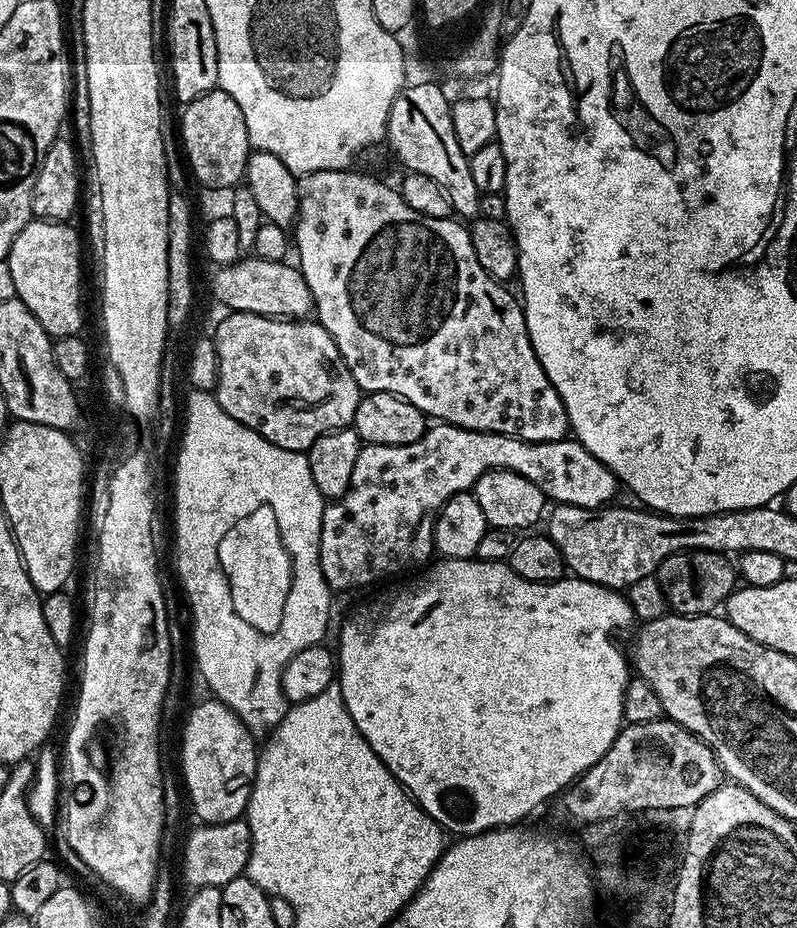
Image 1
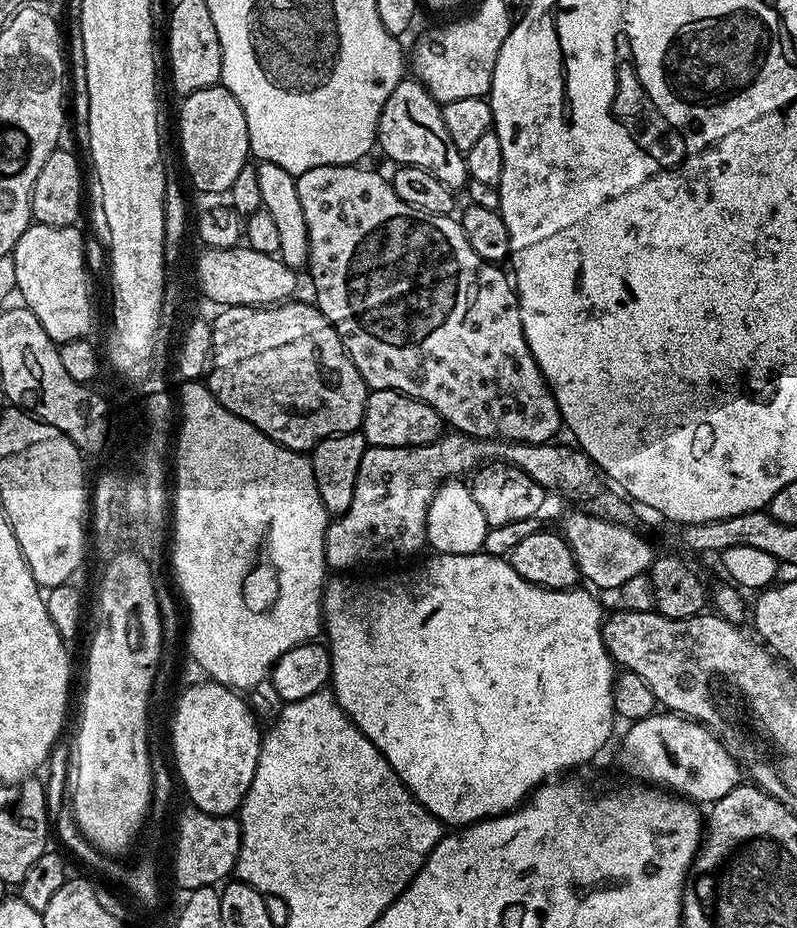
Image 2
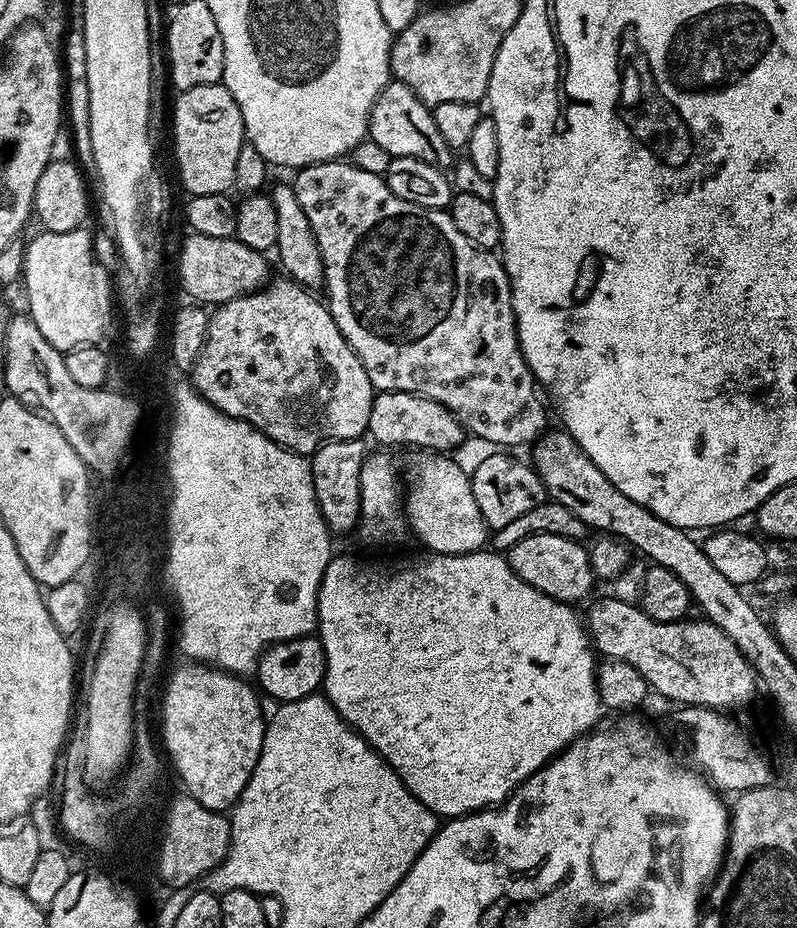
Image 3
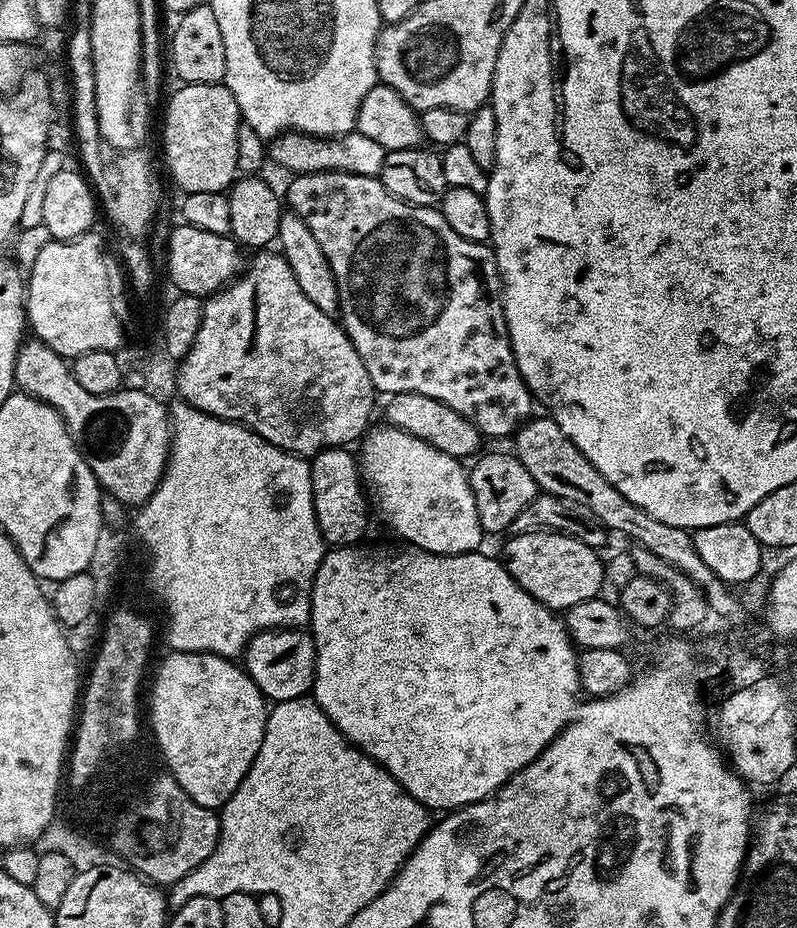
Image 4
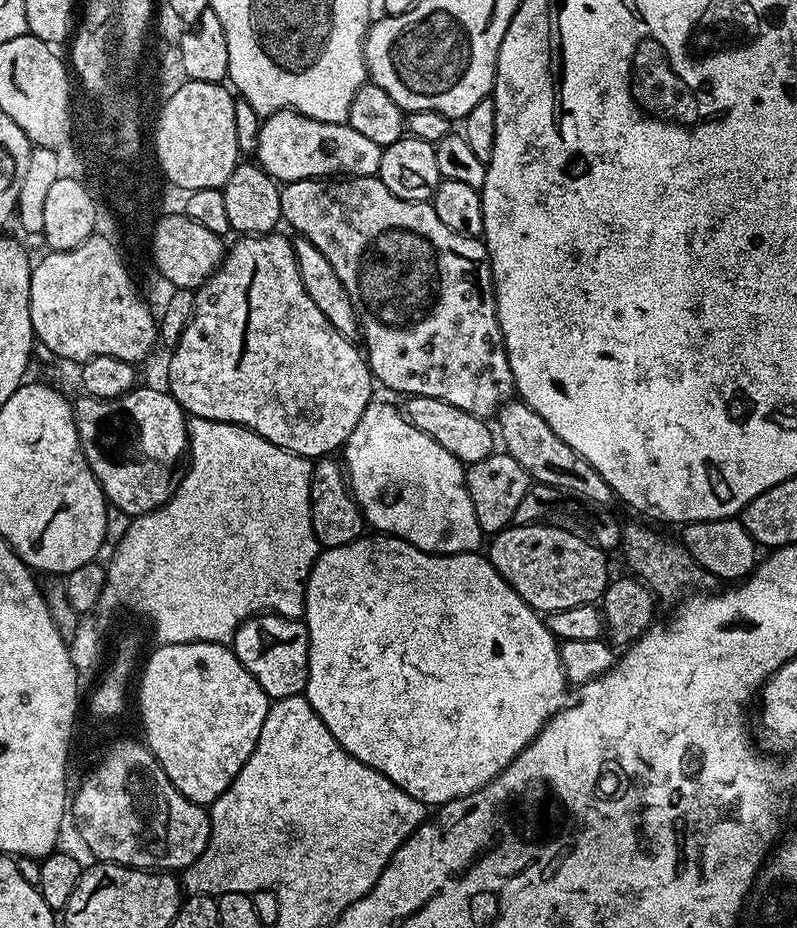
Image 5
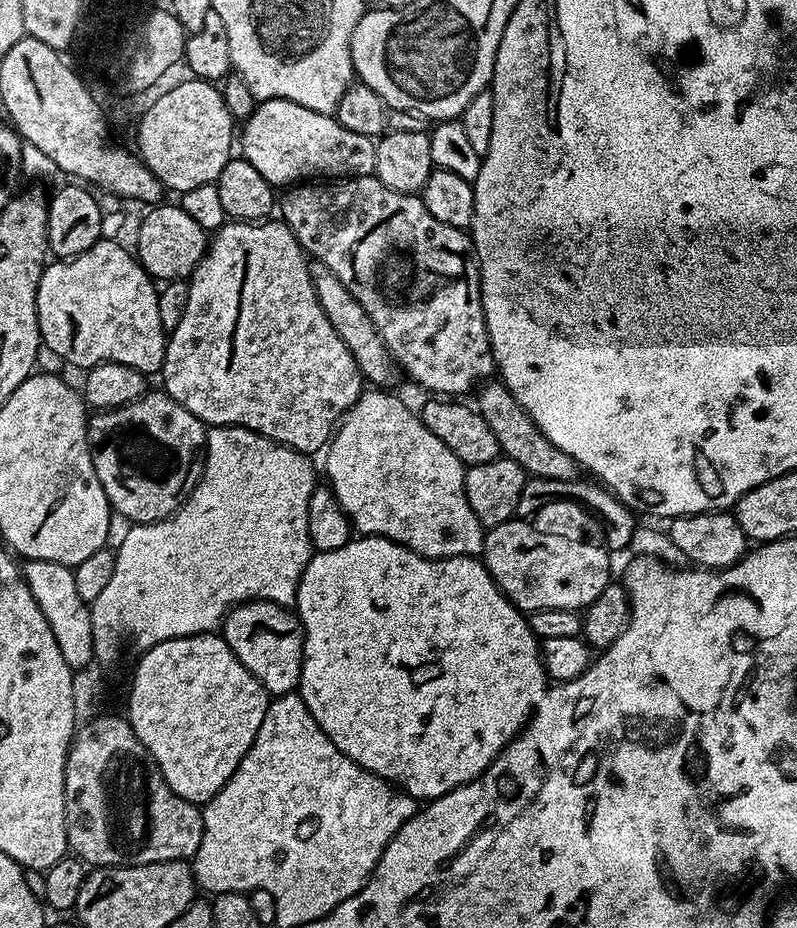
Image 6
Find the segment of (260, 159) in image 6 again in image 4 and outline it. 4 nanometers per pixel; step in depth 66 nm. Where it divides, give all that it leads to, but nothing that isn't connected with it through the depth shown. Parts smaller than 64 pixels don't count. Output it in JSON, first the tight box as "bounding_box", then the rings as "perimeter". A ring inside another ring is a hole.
{"bounding_box":[270,131,385,177],"perimeter":[[[351,131],[344,136],[317,138],[305,132],[281,132],[270,144],[271,163],[281,164],[288,174],[302,172],[349,172],[359,176],[379,177],[385,150],[366,134]]]}

